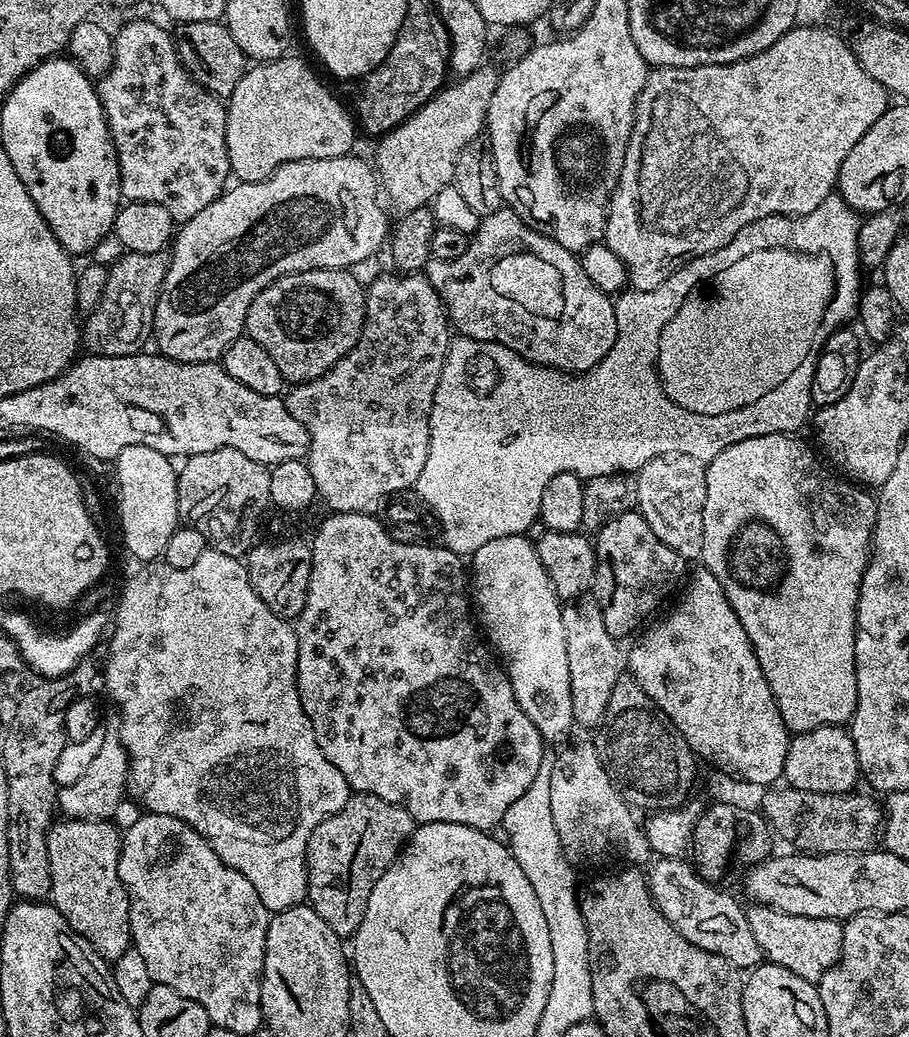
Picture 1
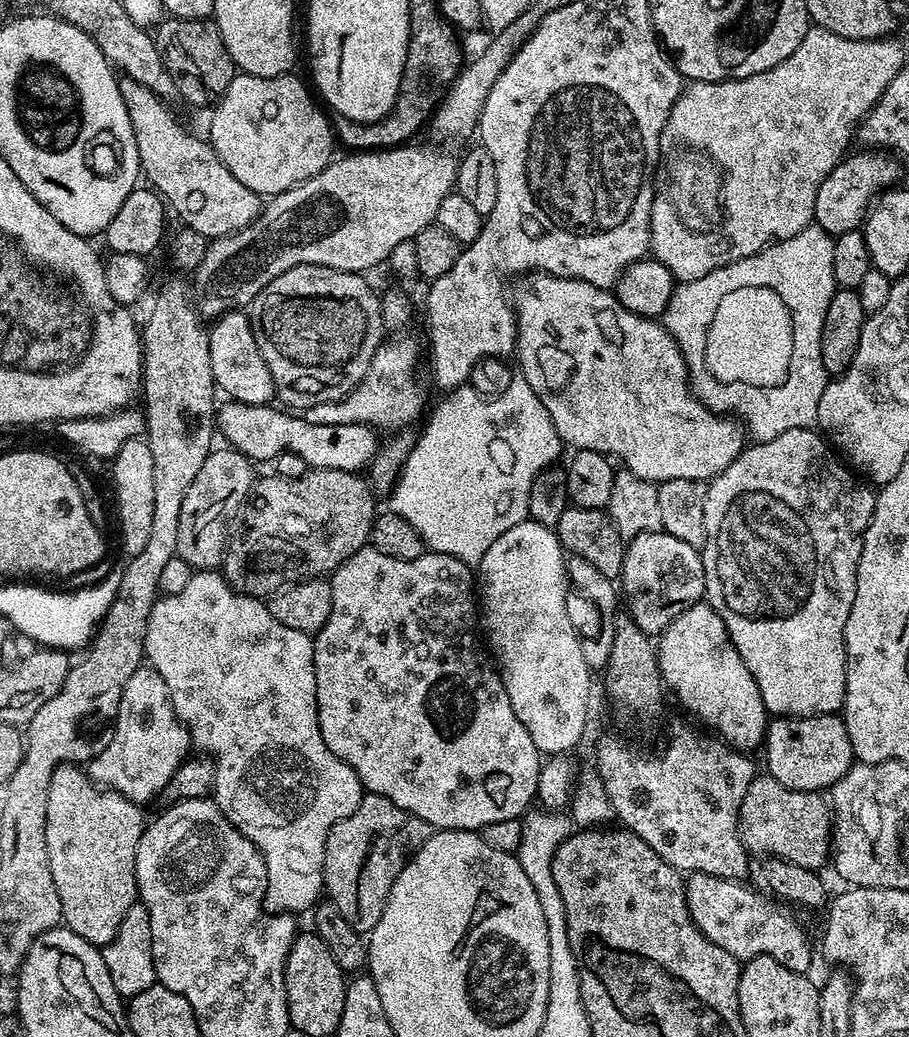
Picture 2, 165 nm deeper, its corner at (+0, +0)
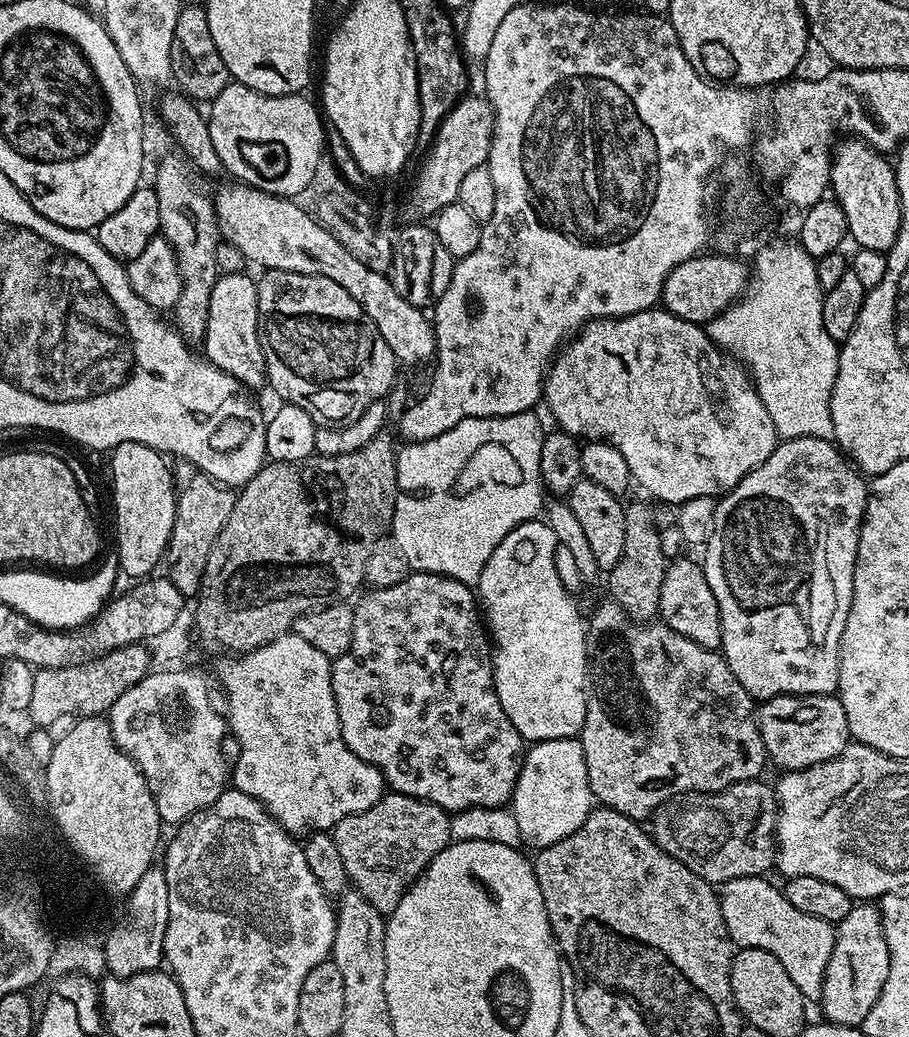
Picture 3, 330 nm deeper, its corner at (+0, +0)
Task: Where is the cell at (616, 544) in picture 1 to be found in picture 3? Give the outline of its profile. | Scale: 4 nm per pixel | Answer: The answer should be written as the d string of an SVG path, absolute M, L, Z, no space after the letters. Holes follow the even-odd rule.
M673 559L665 567L660 591L659 619L666 626L670 626L670 630L698 642L698 646L719 649L722 626L714 590L710 590L710 582L706 582L703 563L696 561L695 564L692 560L684 559Z

